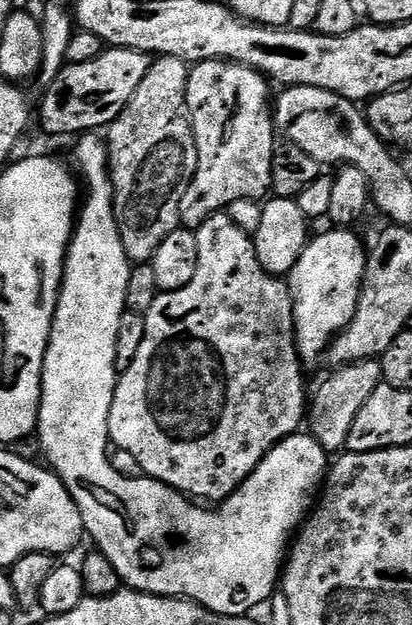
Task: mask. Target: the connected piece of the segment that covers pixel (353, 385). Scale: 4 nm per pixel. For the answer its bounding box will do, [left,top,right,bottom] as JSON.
[307,359,382,453]

